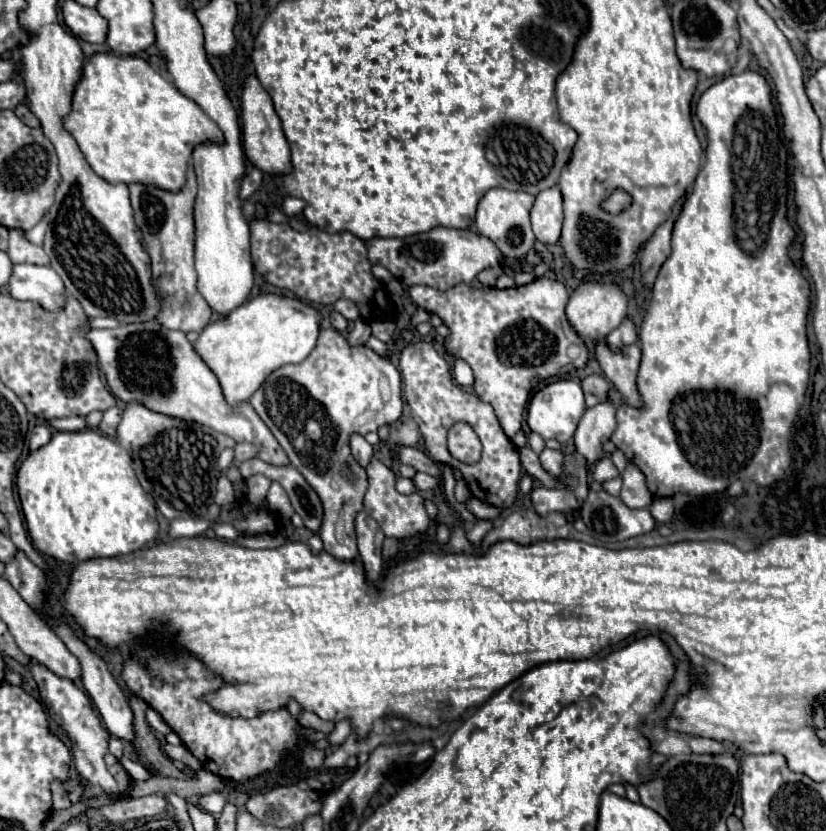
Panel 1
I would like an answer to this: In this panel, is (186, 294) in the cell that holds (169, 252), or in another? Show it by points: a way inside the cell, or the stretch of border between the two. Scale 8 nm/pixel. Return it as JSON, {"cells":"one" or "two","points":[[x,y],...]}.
{"cells":"one","points":[[189,283]]}

